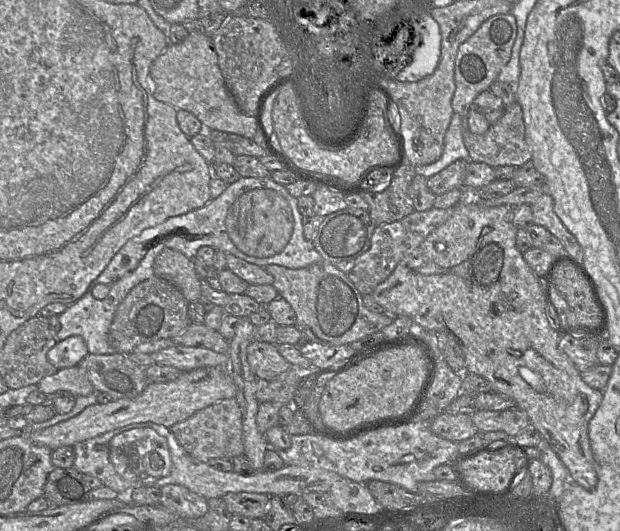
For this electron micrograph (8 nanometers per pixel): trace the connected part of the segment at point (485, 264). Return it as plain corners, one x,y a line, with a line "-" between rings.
466,196
454,206
450,218
430,233
426,239
409,255
403,258
395,267
388,278
380,283
372,293
373,298
386,310
386,314
393,316
407,315
415,324
415,332
443,332
454,335
461,346
466,362
466,371
484,377
491,385
491,390
503,393
511,397
516,407
524,411
529,419
530,425
534,427
543,439
556,452
572,480
587,490
594,490
598,477
595,470
595,462
588,437
588,424
603,400
603,391
588,386
581,378
573,361
559,348
559,336
548,324
544,312
544,297
539,278
533,273
523,258
523,254
516,247
516,235
518,228
513,223
513,207
481,206
475,197

